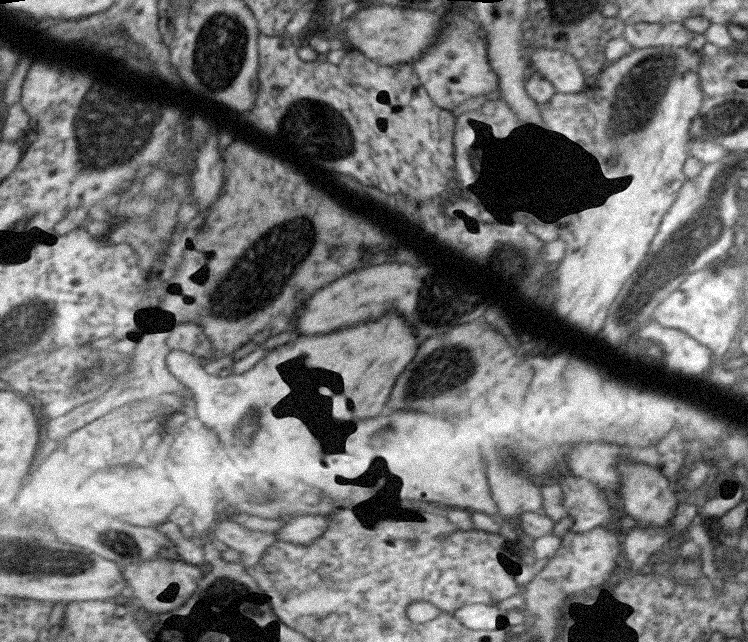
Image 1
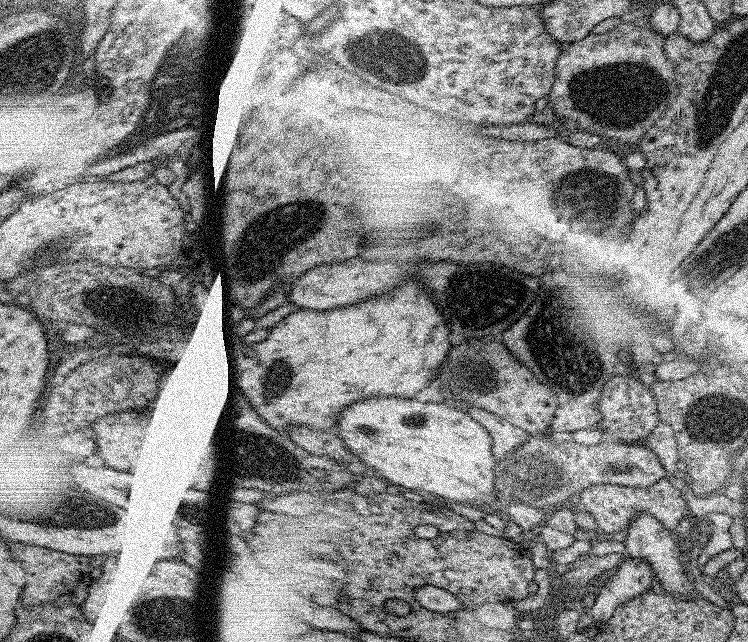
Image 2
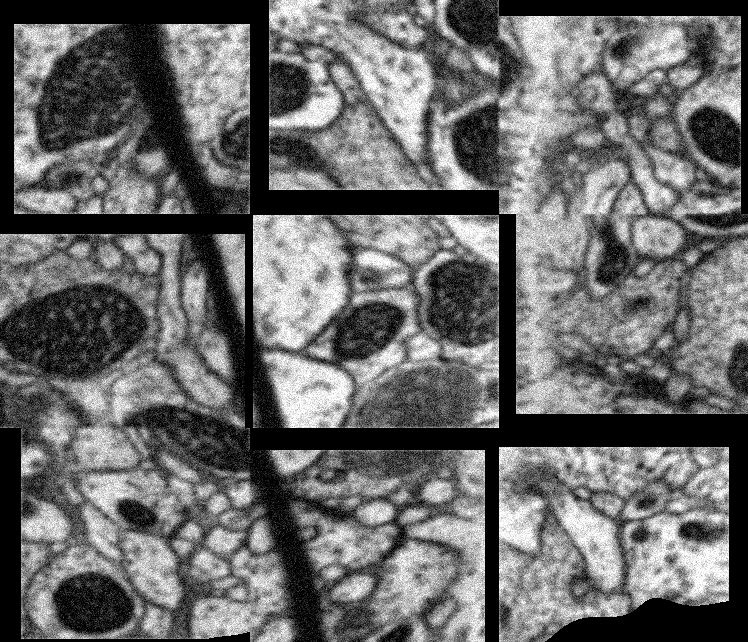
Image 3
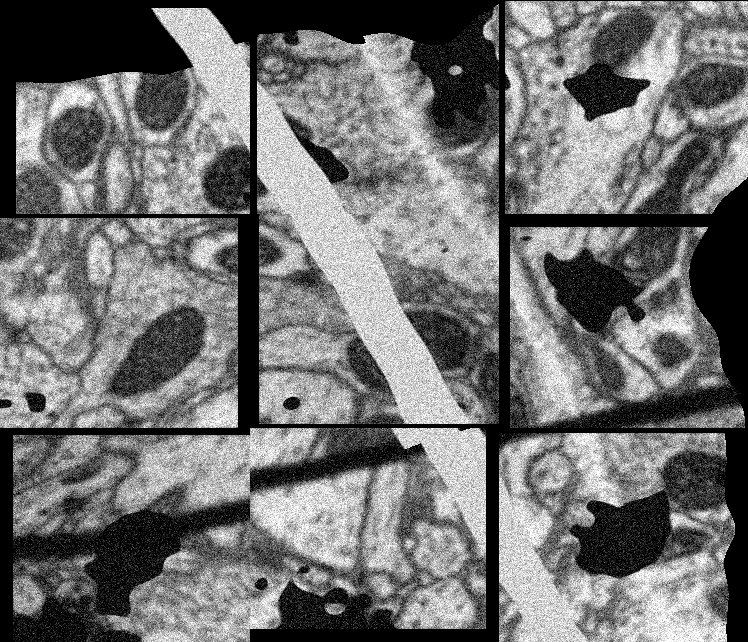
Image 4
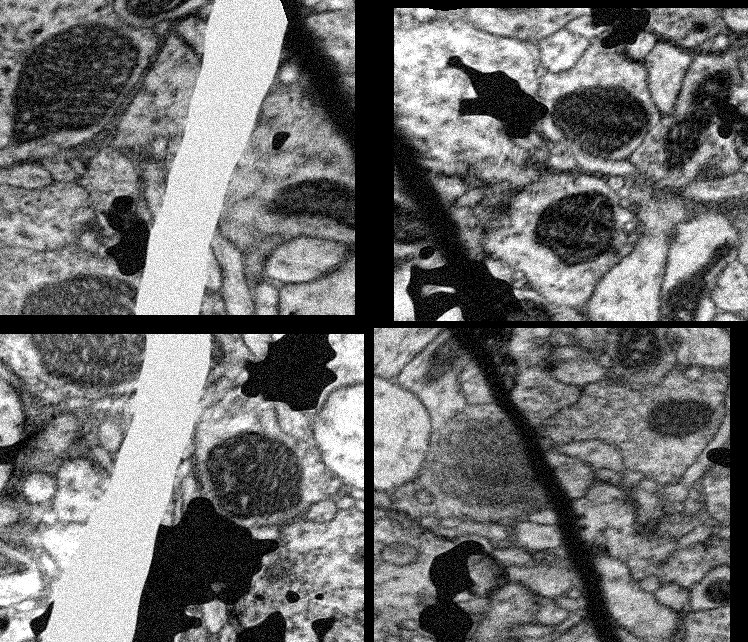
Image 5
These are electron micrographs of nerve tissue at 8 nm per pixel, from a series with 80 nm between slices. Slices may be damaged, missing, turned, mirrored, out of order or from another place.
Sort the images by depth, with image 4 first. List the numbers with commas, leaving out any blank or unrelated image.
4, 1, 2, 5, 3

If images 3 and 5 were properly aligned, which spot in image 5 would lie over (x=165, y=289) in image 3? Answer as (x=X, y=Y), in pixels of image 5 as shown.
(x=235, y=302)

